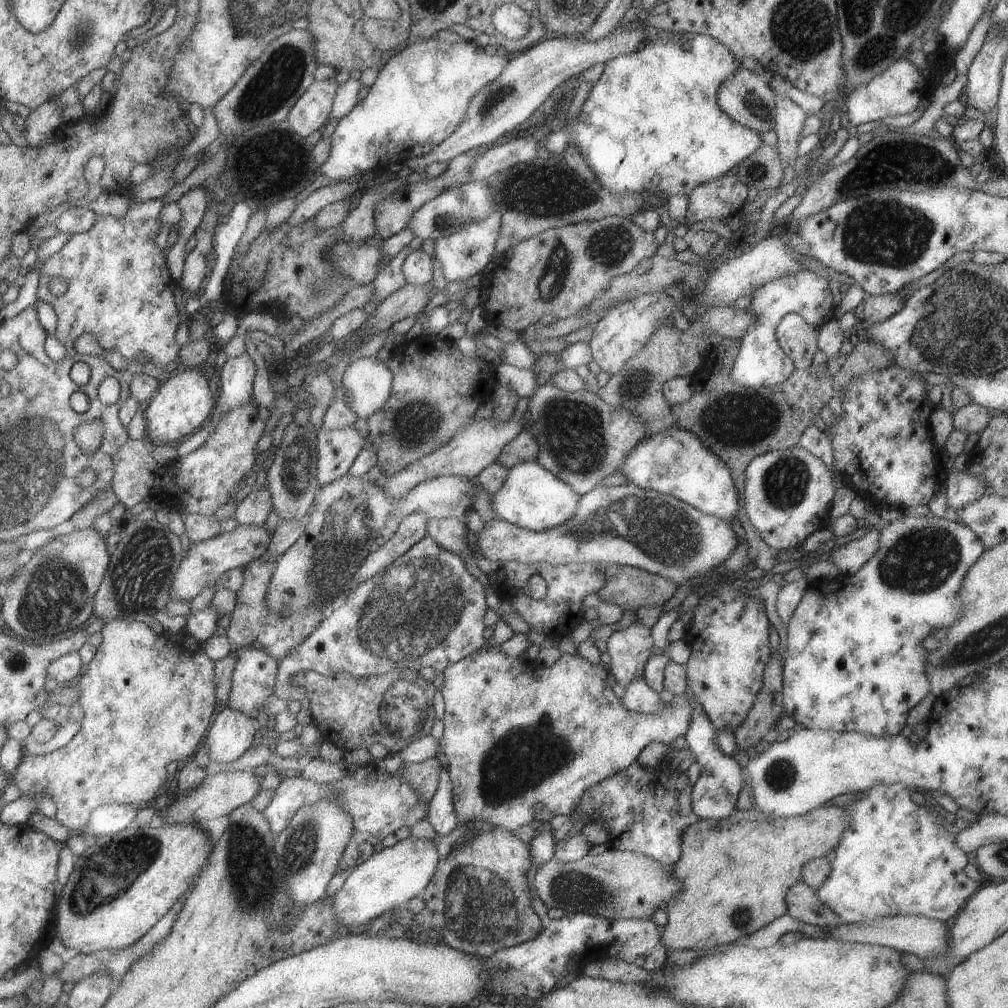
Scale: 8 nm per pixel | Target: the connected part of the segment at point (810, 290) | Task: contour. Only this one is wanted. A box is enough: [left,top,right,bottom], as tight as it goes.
[729,269,835,387]

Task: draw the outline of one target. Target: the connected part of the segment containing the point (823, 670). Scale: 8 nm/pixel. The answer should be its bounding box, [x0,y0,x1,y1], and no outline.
[782,514,984,738]

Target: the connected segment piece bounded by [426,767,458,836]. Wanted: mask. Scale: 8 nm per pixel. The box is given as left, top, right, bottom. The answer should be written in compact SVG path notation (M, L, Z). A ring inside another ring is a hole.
M441 767L438 778L436 791L429 801L426 819L437 835L445 836L455 828L458 820L453 806L452 784L447 769Z

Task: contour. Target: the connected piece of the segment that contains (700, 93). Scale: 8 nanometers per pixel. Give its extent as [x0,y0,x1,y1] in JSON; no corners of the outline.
[538,25,761,198]

